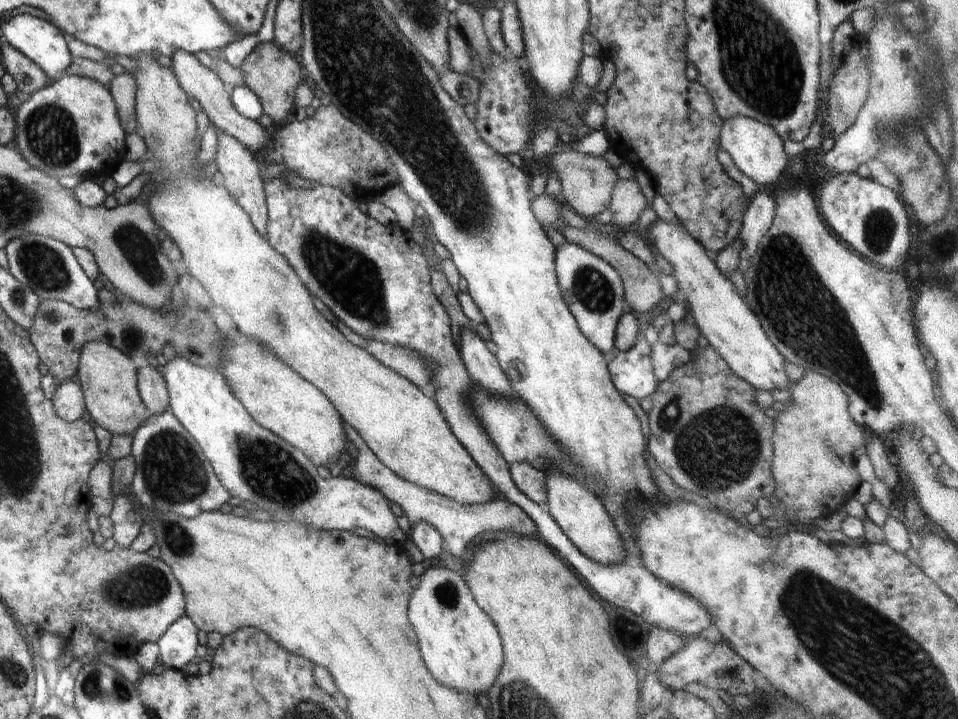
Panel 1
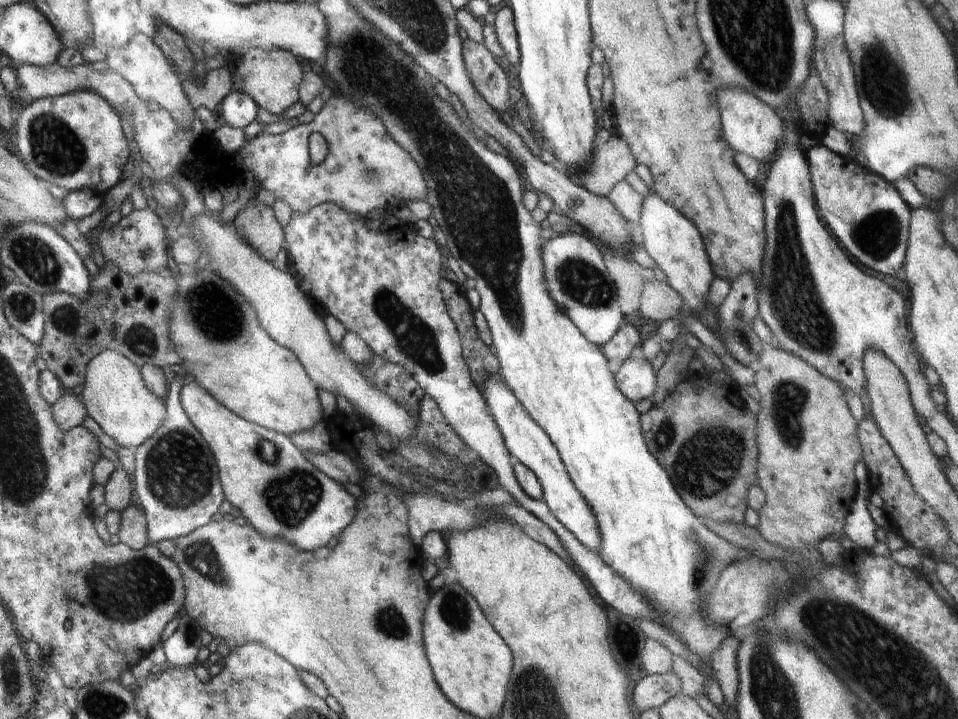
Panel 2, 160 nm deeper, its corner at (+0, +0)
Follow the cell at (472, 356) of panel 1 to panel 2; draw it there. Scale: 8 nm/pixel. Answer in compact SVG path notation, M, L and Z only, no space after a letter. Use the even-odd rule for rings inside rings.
M488 378L485 381L485 401L489 410L494 414L493 418L503 436L506 448L510 455L520 461L532 471L540 481L543 490L543 501L548 505L552 514L564 525L587 549L598 551L600 548L600 533L597 530L596 517L592 516L589 504L578 492L572 482L558 449L548 438L548 435L530 418L520 401L512 394L505 382L498 382L496 378Z

